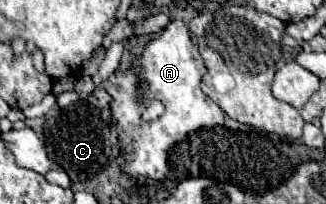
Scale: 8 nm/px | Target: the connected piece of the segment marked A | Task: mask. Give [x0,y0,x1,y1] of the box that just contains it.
[102,21,224,183]

